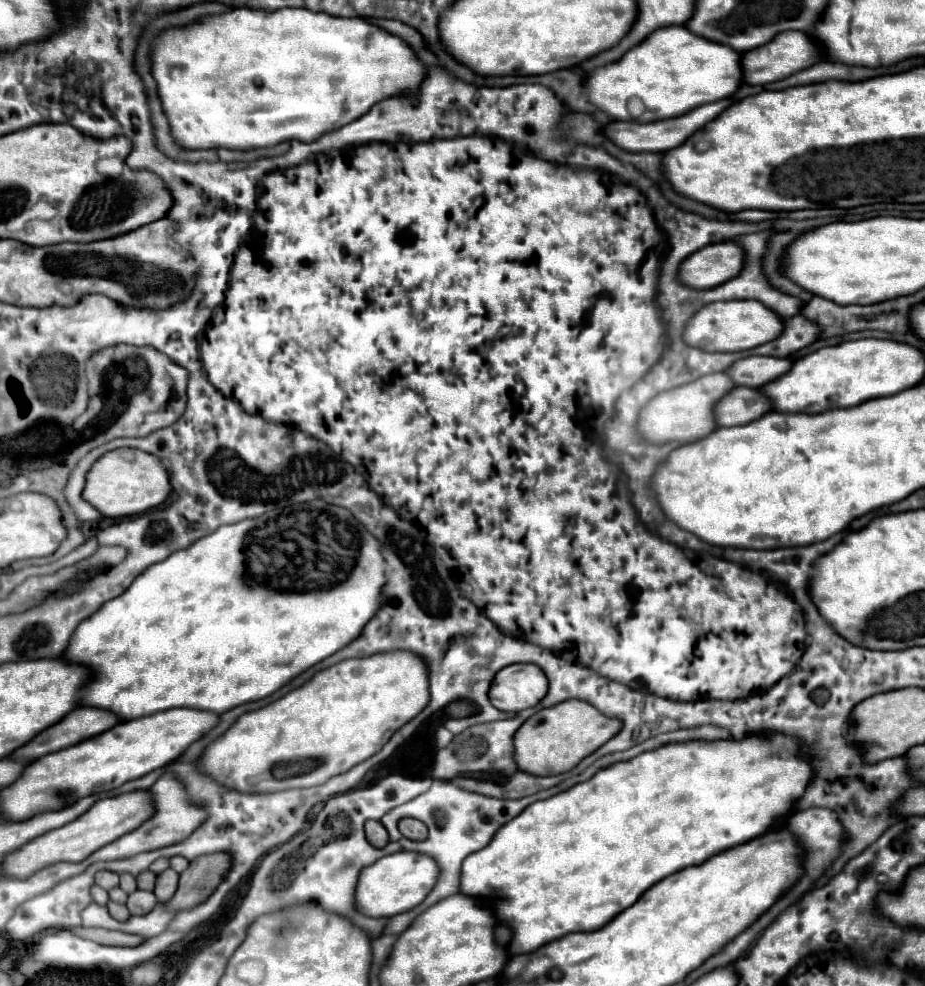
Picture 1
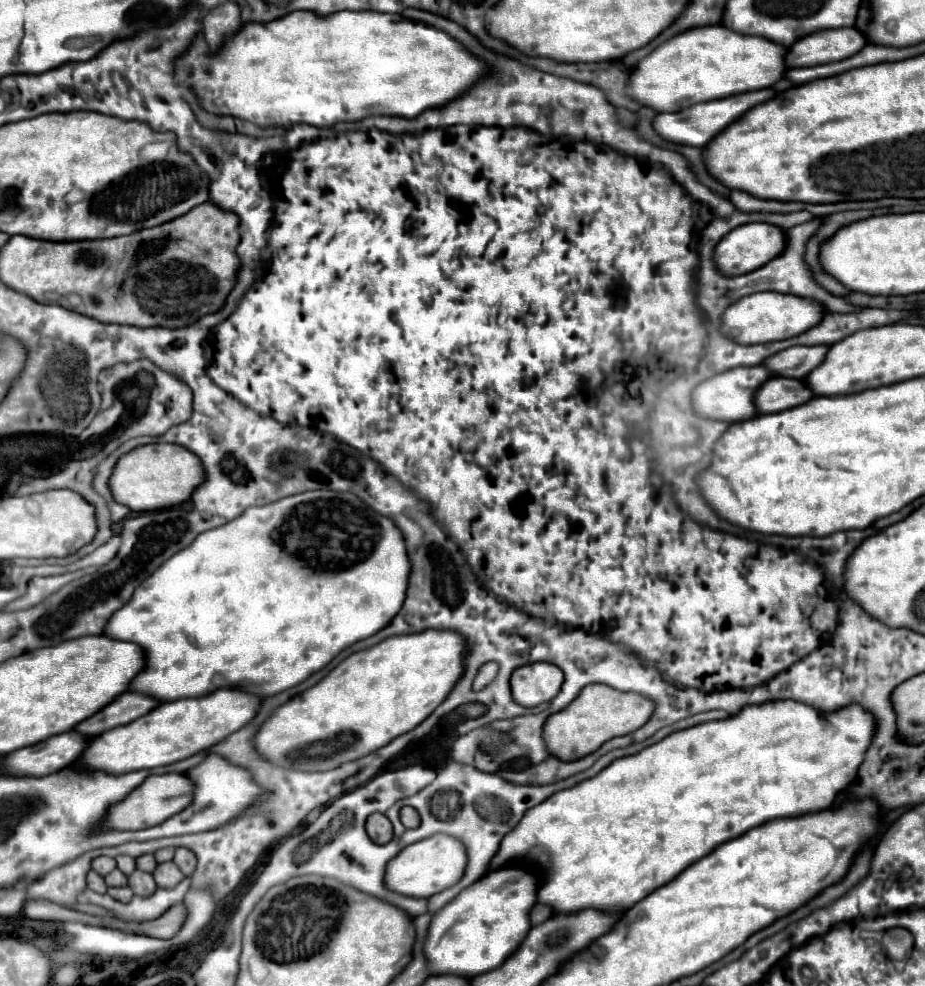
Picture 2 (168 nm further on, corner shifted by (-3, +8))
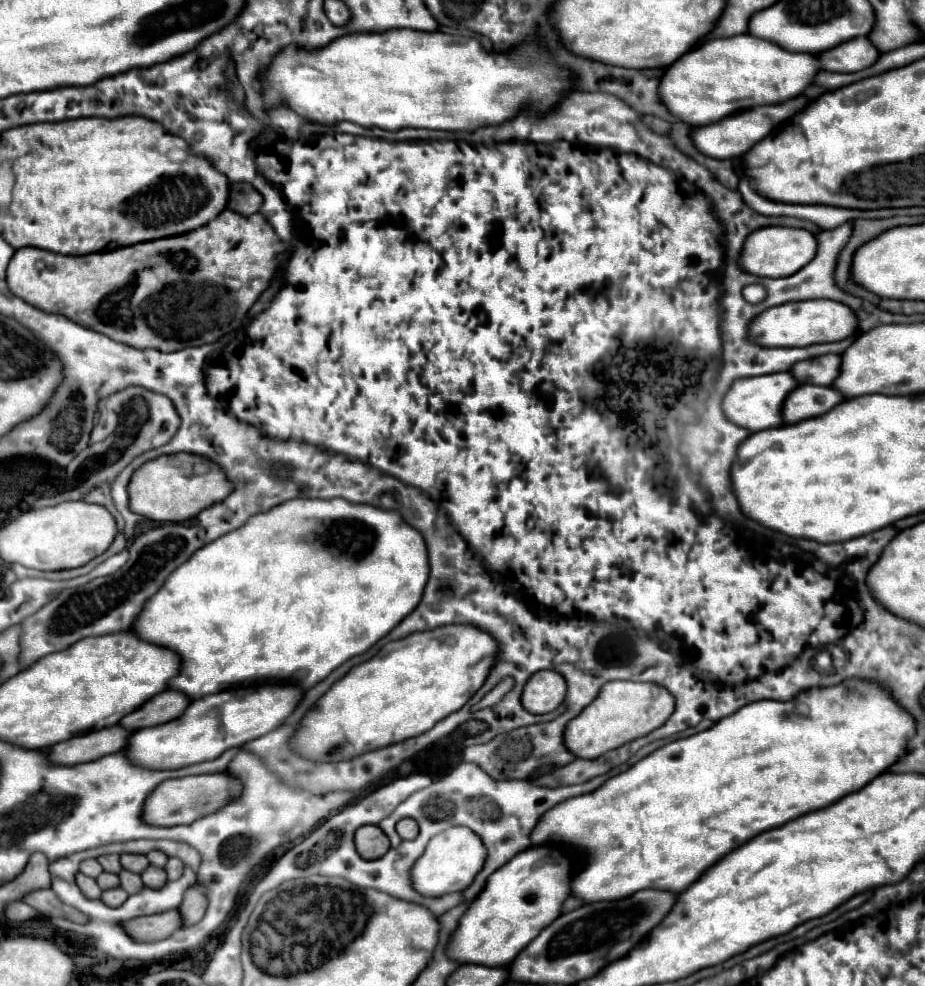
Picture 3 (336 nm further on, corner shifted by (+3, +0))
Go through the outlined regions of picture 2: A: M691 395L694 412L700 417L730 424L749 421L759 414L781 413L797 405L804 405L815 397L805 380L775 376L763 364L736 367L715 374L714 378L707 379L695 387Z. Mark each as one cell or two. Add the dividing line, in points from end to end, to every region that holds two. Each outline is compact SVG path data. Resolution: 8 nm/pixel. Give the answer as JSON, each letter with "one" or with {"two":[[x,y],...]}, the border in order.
{"A":{"two":[[775,376],[767,379],[754,394],[755,407],[759,413]]}}

